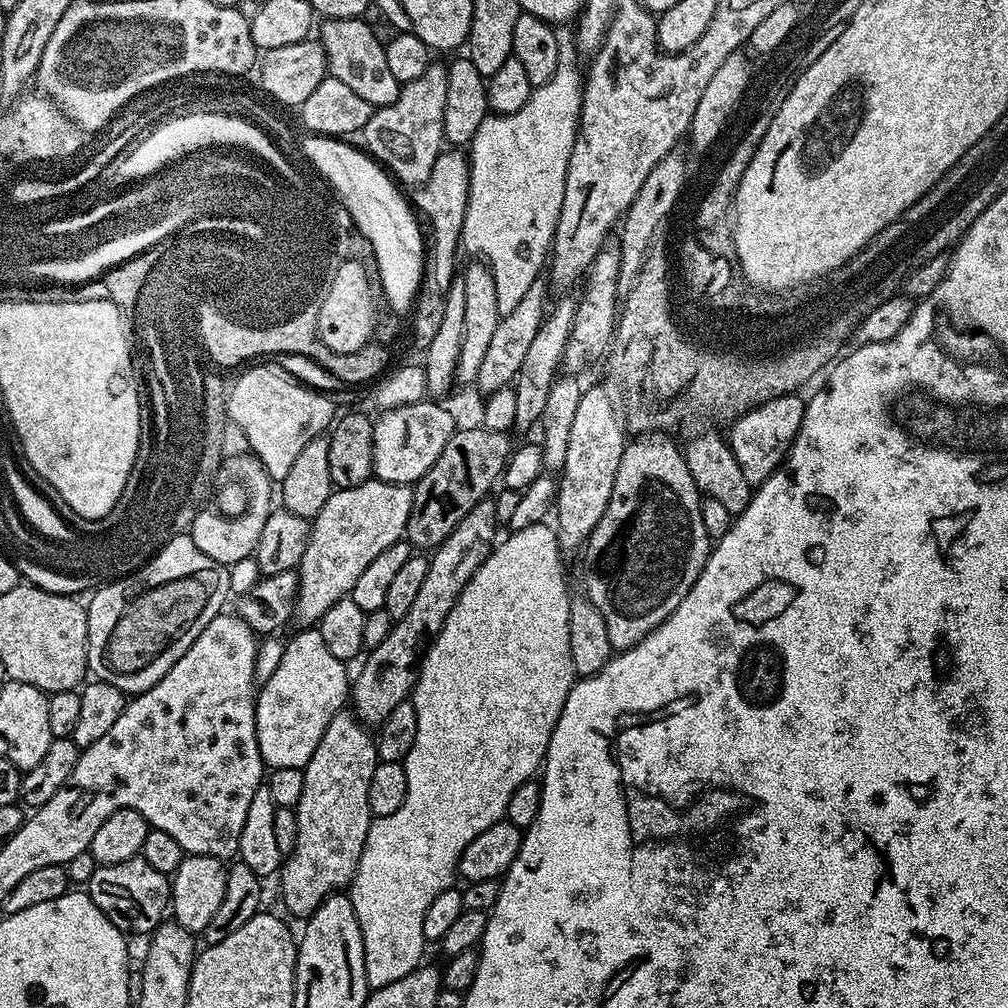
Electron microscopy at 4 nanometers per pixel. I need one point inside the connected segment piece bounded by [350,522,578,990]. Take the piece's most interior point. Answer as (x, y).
(490, 688)

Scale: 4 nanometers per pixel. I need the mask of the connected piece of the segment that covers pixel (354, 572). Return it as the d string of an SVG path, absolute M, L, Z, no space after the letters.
M375 478L362 482L362 486L350 486L349 488L336 488L330 494L330 498L326 498L326 506L322 506L322 510L318 510L316 517L311 520L312 533L310 534L310 542L306 546L306 554L302 554L302 562L298 569L300 585L298 586L298 594L296 595L296 614L295 619L308 620L304 622L319 622L322 614L326 614L326 610L330 610L330 606L334 606L334 602L345 599L353 590L354 582L358 582L358 577L362 574L362 570L366 570L366 566L370 566L370 562L374 562L374 558L378 558L378 554L382 554L382 550L386 550L386 546L390 546L394 542L398 542L408 530L408 515L412 509L412 488L407 484L391 484L385 480L377 480Z

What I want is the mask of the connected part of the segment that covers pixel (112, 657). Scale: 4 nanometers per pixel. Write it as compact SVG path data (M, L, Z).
M181 534L172 540L167 540L164 547L140 571L117 578L100 587L104 588L98 589L93 594L92 601L87 601L86 604L88 609L88 670L93 677L96 675L100 682L107 687L115 688L121 694L139 694L153 688L172 669L174 662L178 662L178 658L182 658L182 654L186 654L186 650L190 650L190 646L194 646L198 634L202 634L202 630L206 630L206 626L210 626L210 622L214 622L214 618L225 611L224 603L227 602L228 596L230 597L228 568L214 562L214 558L210 558L210 554L202 554L202 550L198 550L198 546L194 546L192 537L188 534Z

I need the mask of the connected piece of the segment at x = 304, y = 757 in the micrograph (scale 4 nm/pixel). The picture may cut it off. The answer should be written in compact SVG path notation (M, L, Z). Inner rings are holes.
M308 626L305 632L300 632L291 641L285 643L282 660L278 663L277 670L271 675L270 680L258 688L256 694L256 737L258 738L258 750L260 757L264 760L265 765L269 769L273 768L305 768L310 762L310 758L314 754L314 750L318 750L318 742L322 742L322 734L326 734L326 726L330 726L330 718L334 718L334 714L338 714L346 704L350 696L350 672L346 669L345 661L334 658L334 654L330 654L330 649L326 647L326 642L322 638L319 627Z

